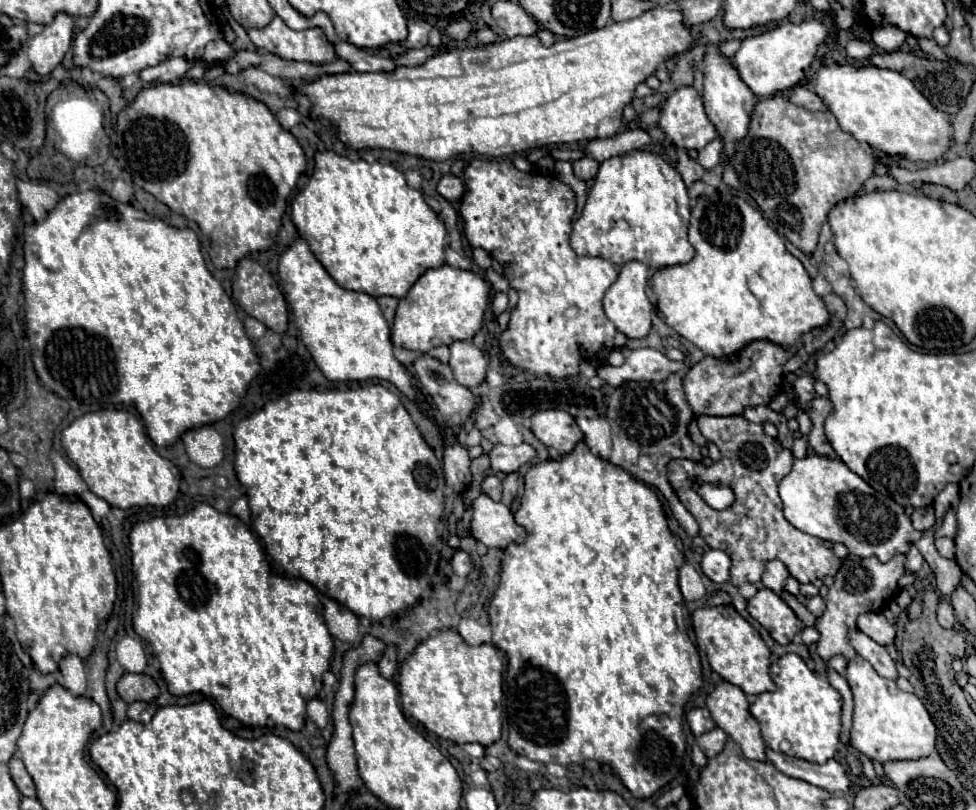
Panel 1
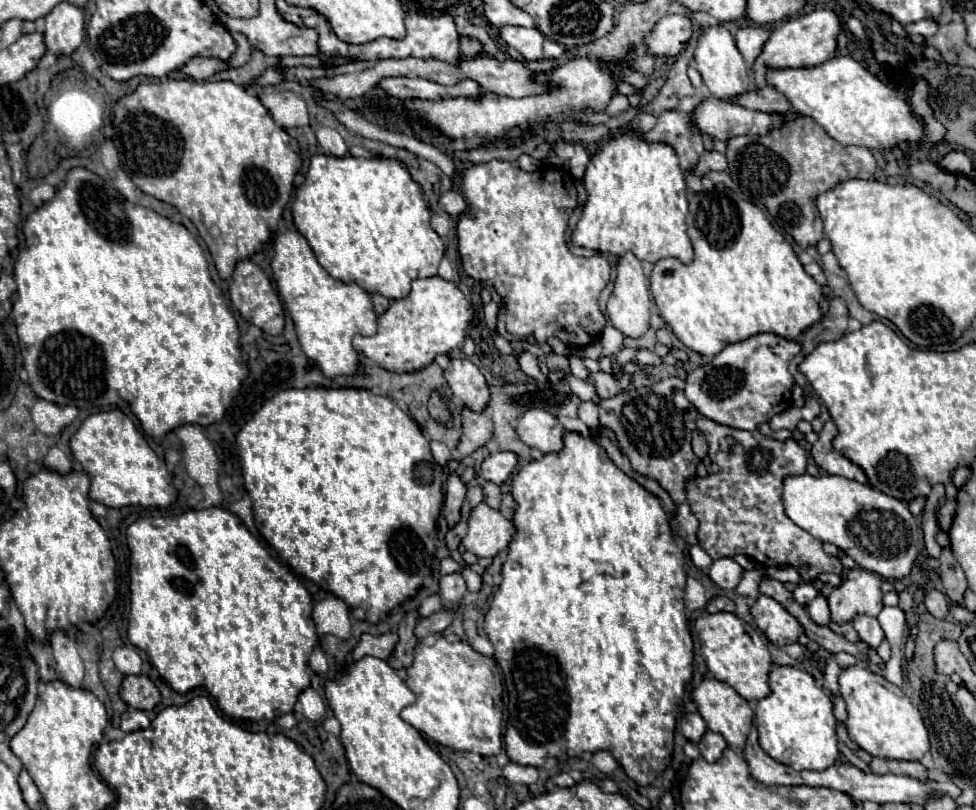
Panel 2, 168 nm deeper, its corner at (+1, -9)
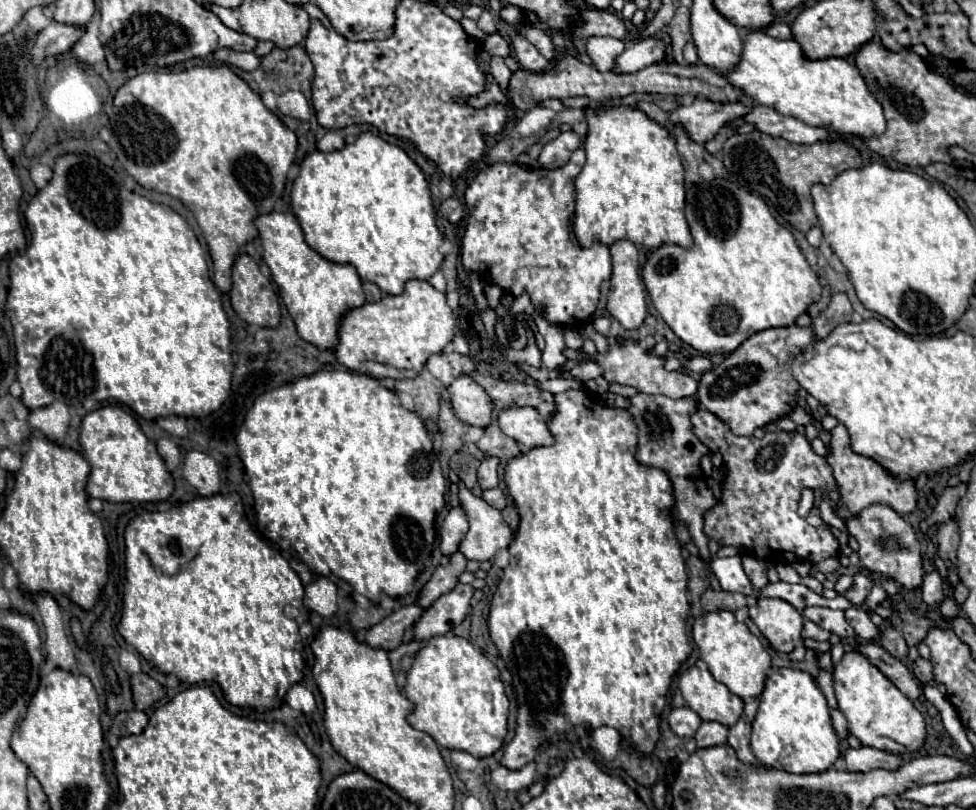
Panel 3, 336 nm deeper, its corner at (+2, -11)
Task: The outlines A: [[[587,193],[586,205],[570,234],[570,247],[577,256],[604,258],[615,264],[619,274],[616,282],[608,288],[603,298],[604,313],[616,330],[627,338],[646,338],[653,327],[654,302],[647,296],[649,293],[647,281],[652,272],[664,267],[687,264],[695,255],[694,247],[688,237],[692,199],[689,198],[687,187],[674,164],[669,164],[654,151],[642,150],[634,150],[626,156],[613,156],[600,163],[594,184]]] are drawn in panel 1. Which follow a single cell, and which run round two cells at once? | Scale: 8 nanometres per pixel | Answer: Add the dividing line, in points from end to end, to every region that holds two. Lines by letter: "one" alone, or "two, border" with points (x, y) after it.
A: two, border (618, 268), (624, 263), (636, 259), (644, 263), (652, 271)

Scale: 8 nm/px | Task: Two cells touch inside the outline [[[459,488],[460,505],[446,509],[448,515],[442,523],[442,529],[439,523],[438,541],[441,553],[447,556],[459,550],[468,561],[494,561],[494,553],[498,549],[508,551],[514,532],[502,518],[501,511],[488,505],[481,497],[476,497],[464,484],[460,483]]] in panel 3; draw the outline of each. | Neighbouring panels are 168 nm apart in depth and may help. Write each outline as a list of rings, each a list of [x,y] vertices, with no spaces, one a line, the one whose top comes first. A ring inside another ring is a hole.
[[[459,484],[459,502],[466,510],[469,527],[460,540],[459,551],[468,561],[494,561],[498,549],[508,551],[514,532],[502,518],[501,511],[476,497],[464,484]]]
[[[462,505],[448,508],[445,512],[448,512],[448,515],[442,523],[442,529],[439,523],[438,541],[441,553],[447,556],[459,550],[460,540],[467,533],[469,523],[466,510]]]

